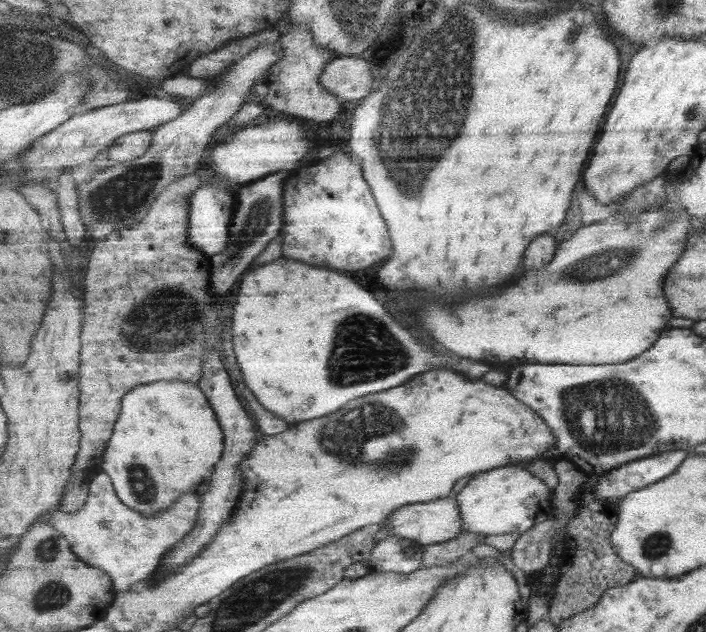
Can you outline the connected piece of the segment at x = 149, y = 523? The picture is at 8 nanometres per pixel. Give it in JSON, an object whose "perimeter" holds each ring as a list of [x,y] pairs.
{"perimeter":[[[105,471],[95,474],[85,506],[77,512],[65,512],[62,505],[44,517],[70,542],[73,552],[87,564],[104,570],[113,581],[116,592],[131,590],[132,587],[150,578],[159,568],[165,555],[179,540],[186,538],[198,523],[202,508],[201,496],[184,494],[171,512],[163,516],[147,518],[134,508],[123,504],[113,488],[113,482]]]}

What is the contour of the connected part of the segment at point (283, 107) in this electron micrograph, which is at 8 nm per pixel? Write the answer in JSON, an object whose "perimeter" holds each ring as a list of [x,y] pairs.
{"perimeter":[[[295,24],[291,29],[283,31],[280,38],[284,50],[283,56],[270,68],[266,80],[269,91],[262,102],[279,112],[295,114],[317,122],[329,122],[337,118],[341,104],[339,104],[340,99],[321,84],[321,78],[326,64],[335,60],[338,55],[328,48],[319,46],[310,28],[311,26],[306,24]]]}

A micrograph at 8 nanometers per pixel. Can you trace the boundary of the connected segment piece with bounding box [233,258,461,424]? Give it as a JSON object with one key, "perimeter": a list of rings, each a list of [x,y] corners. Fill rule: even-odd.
{"perimeter":[[[283,258],[281,262],[271,262],[267,266],[261,266],[261,268],[253,270],[251,274],[245,276],[245,280],[239,286],[241,286],[241,294],[237,298],[235,314],[233,314],[233,348],[235,348],[235,354],[237,354],[237,362],[239,362],[241,370],[243,370],[242,378],[247,380],[247,384],[249,384],[247,387],[251,388],[253,394],[259,398],[259,402],[267,410],[271,410],[273,414],[277,414],[279,418],[287,422],[295,422],[296,424],[303,422],[303,420],[311,420],[311,418],[321,418],[321,416],[333,414],[333,412],[341,410],[347,402],[351,402],[355,398],[361,398],[361,396],[367,396],[367,394],[373,394],[373,392],[381,392],[381,390],[389,390],[389,388],[401,386],[407,380],[411,380],[415,374],[427,372],[427,368],[429,370],[451,368],[451,370],[461,372],[461,358],[457,358],[457,360],[455,358],[449,358],[449,356],[439,354],[437,350],[421,344],[417,338],[411,336],[411,332],[407,332],[401,324],[397,324],[393,320],[393,316],[389,318],[389,312],[385,310],[385,306],[367,288],[363,288],[359,282],[355,282],[353,278],[347,278],[347,276],[343,276],[339,272],[325,270],[325,268],[313,268],[313,266],[307,266],[303,262],[295,262],[295,260],[285,260]]]}

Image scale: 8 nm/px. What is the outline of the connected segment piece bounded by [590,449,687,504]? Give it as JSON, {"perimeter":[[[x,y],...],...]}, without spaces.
{"perimeter":[[[679,449],[671,450],[614,468],[599,475],[598,485],[590,496],[605,504],[623,500],[630,492],[649,487],[650,484],[669,476],[682,464],[687,455],[685,452]]]}

